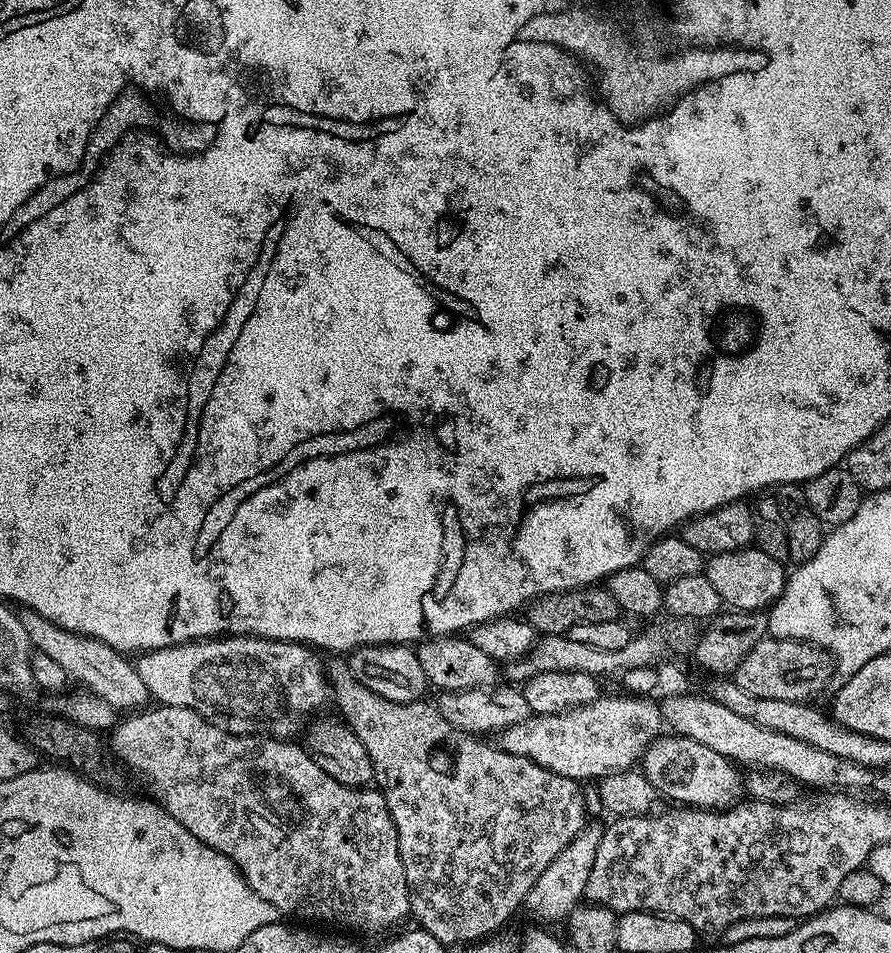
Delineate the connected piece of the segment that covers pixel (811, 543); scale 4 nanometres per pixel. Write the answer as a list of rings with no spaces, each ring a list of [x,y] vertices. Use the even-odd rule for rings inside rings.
[[[781,484],[775,490],[765,491],[757,500],[760,501],[754,504],[754,515],[758,548],[785,566],[799,566],[814,558],[826,532],[814,510],[810,510],[803,487]]]

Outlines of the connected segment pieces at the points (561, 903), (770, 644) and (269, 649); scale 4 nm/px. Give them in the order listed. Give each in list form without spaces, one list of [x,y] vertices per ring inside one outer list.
[[[585,823],[574,842],[566,846],[566,850],[562,850],[562,854],[558,854],[558,858],[546,866],[546,870],[542,870],[542,878],[534,882],[530,894],[526,894],[523,902],[526,912],[528,908],[534,919],[567,921],[571,912],[585,899],[586,882],[590,882],[590,870],[594,870],[594,858],[598,854],[598,842],[602,842],[604,829],[603,823]]]
[[[765,638],[740,663],[734,679],[739,688],[754,698],[776,698],[778,702],[803,704],[815,701],[815,696],[831,682],[832,675],[837,675],[837,672],[832,656],[816,644]]]
[[[222,636],[206,640],[192,640],[189,644],[176,644],[173,648],[161,648],[159,652],[140,654],[135,657],[134,665],[138,678],[142,678],[142,683],[146,686],[149,697],[151,697],[157,705],[166,708],[189,708],[190,710],[194,710],[199,716],[218,718],[219,723],[223,725],[227,731],[240,738],[247,737],[244,735],[249,732],[249,734],[252,735],[249,737],[252,738],[271,738],[288,742],[296,738],[296,735],[298,735],[300,731],[301,735],[301,733],[305,731],[306,725],[313,719],[311,716],[314,715],[324,703],[329,703],[330,681],[326,675],[325,665],[323,663],[320,665],[319,658],[321,659],[321,657],[306,644],[285,642],[282,640],[259,640],[256,636]]]

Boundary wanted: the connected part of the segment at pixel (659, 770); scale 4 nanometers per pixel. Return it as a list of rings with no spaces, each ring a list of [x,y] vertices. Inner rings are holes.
[[[664,734],[657,738],[644,752],[642,771],[663,799],[665,796],[668,800],[677,800],[680,806],[727,810],[740,804],[746,792],[737,765],[718,754],[718,750],[710,750],[710,746],[702,746],[685,736]]]

